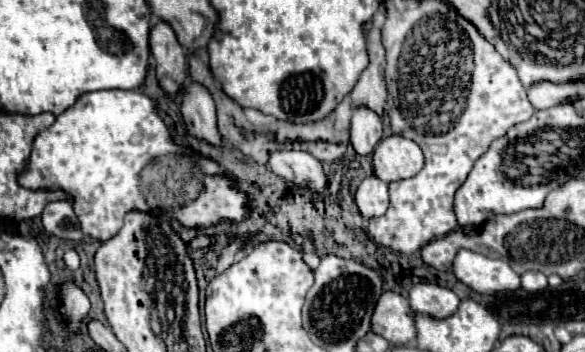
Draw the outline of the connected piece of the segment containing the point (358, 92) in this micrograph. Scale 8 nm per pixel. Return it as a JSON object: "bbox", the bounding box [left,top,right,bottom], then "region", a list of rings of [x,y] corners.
{"bbox":[350,22,386,114],"region":[[[372,22],[364,24],[364,34],[368,42],[368,56],[370,64],[360,74],[354,90],[350,92],[352,106],[368,106],[374,112],[382,114],[386,104],[386,82],[384,82],[384,46],[382,46],[382,34],[378,28],[374,28]]]}

